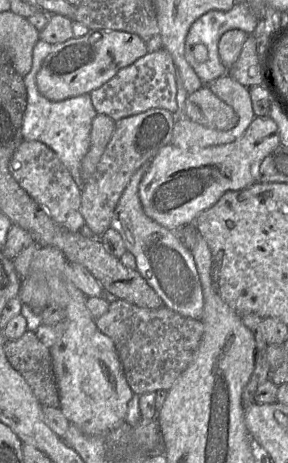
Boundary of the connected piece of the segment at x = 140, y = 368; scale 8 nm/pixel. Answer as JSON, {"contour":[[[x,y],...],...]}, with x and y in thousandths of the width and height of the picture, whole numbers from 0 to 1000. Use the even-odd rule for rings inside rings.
{"contour":[[[385,646],[375,672],[330,698],[396,739],[441,825],[479,853],[587,844],[663,784],[708,719],[698,691],[635,685],[576,661],[493,665],[427,646]]]}

